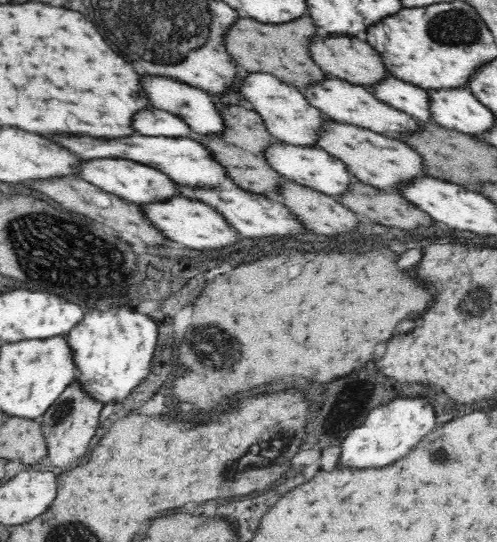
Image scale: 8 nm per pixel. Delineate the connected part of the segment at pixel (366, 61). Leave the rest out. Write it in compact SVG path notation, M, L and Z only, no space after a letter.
M331 37L331 39L317 39L313 43L313 59L321 66L321 70L334 78L345 79L347 83L361 85L367 89L380 86L389 76L387 67L383 63L383 57L377 53L377 49L365 41L359 41L355 37Z

